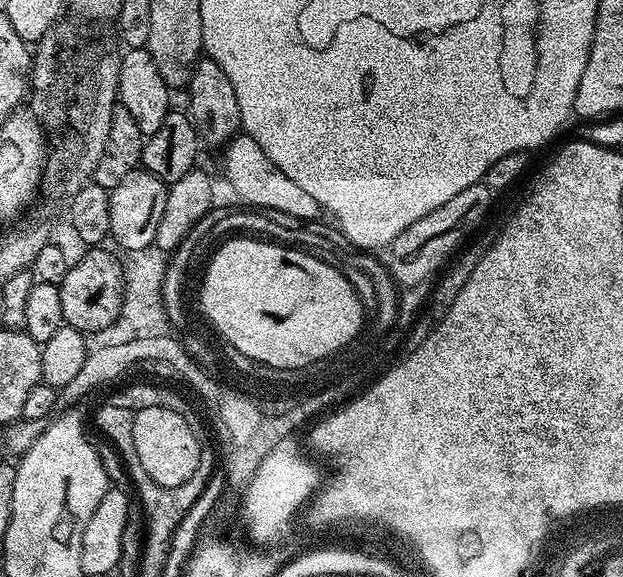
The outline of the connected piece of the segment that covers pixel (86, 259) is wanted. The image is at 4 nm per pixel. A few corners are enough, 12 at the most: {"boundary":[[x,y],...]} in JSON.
{"boundary":[[96,245],[59,285],[65,324],[106,329],[123,307],[122,265]]}

